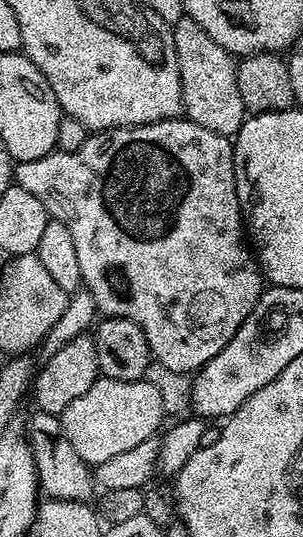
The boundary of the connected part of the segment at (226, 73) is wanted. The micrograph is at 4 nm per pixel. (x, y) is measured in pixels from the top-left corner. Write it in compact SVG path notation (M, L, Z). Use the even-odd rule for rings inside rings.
M181 16L172 25L175 38L175 54L179 58L179 78L181 79L181 106L184 115L199 126L220 136L236 137L245 124L247 113L243 98L239 98L237 81L238 61L199 22L190 16Z

